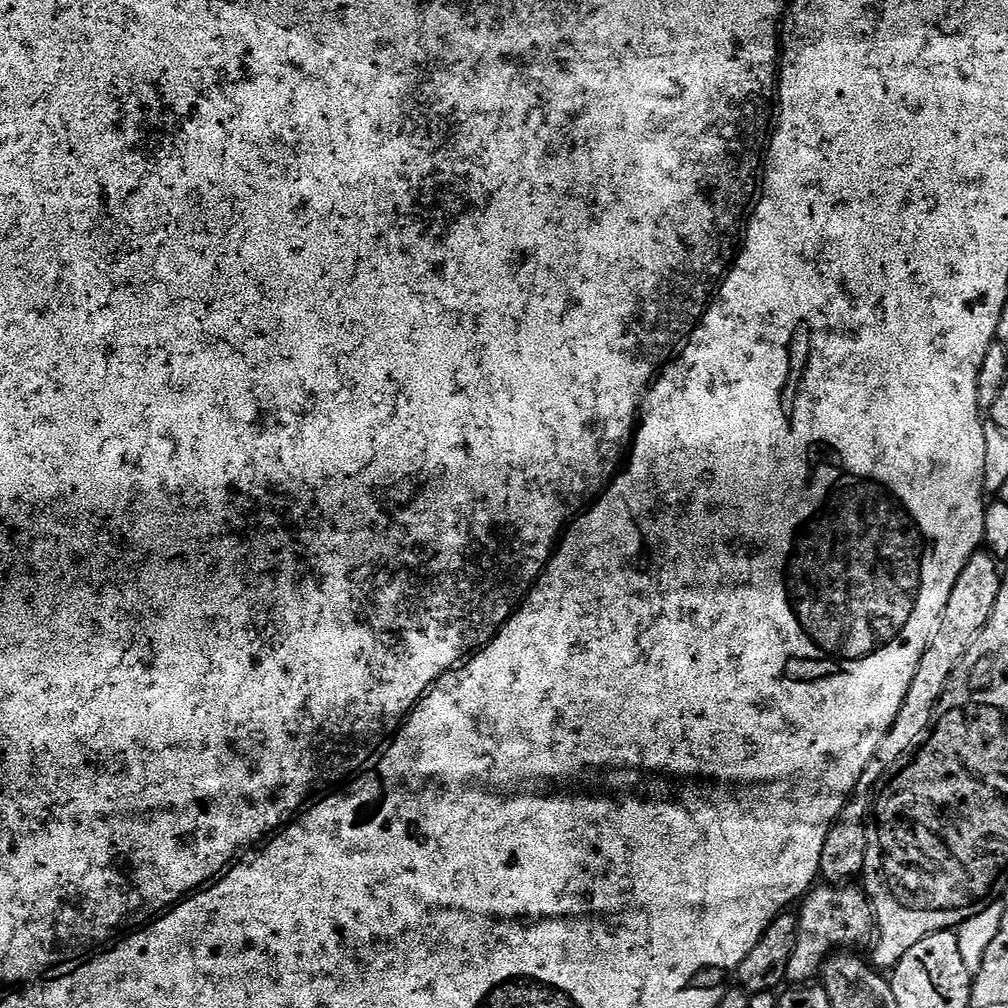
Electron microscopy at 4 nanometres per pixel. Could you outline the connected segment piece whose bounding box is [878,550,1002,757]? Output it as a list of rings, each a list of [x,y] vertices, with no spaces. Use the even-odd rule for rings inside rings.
[[[980,550],[966,562],[962,574],[958,574],[958,582],[954,582],[954,590],[950,590],[950,602],[946,602],[946,610],[941,614],[940,623],[928,642],[928,649],[918,662],[910,690],[902,702],[902,710],[898,710],[898,718],[894,718],[892,729],[880,740],[878,752],[881,757],[900,756],[908,751],[911,753],[925,739],[940,697],[954,675],[954,666],[964,659],[972,641],[986,626],[994,610],[1002,575],[996,565],[997,561],[987,551]]]

